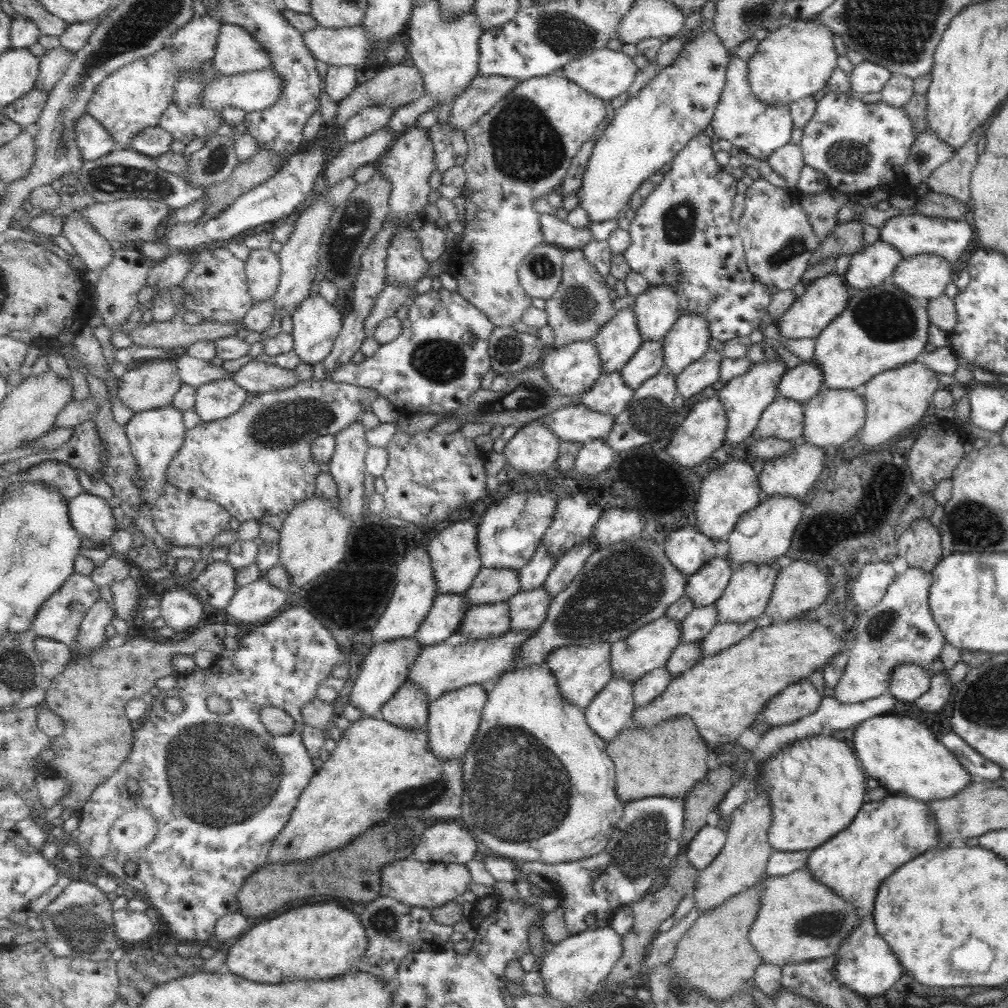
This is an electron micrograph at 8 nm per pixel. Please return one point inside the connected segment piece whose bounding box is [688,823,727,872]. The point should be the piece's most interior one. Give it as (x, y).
(709, 842)

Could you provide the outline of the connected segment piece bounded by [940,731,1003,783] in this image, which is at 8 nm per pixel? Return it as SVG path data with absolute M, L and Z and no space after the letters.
M954 731L940 734L940 742L960 761L960 764L968 771L974 783L979 781L993 781L1002 778L1003 768L995 762L982 756L969 744L960 738Z

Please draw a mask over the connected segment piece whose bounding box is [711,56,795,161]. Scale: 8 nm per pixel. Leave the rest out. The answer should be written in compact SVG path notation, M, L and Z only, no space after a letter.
M731 56L727 70L727 84L723 90L722 100L715 110L711 126L720 139L728 140L730 144L744 150L750 156L766 161L772 152L790 142L790 134L795 126L791 119L789 105L769 105L756 98L747 74L747 63L743 59Z

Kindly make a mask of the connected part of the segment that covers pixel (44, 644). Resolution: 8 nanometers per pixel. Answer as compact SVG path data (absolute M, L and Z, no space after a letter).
M38 638L35 640L39 657L43 661L43 673L49 683L59 674L66 672L68 665L73 661L73 650L62 642L51 638Z

